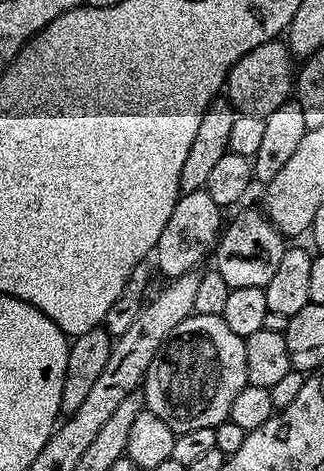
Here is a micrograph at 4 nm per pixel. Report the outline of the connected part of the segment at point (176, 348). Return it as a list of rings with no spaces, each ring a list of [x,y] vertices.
[[[193,313],[190,317],[172,328],[172,336],[164,340],[160,352],[152,360],[146,373],[146,381],[140,389],[146,398],[146,409],[160,416],[168,428],[177,433],[192,432],[192,428],[214,428],[230,417],[232,400],[247,386],[245,338],[236,336],[228,324],[224,324],[221,314],[202,315]]]

